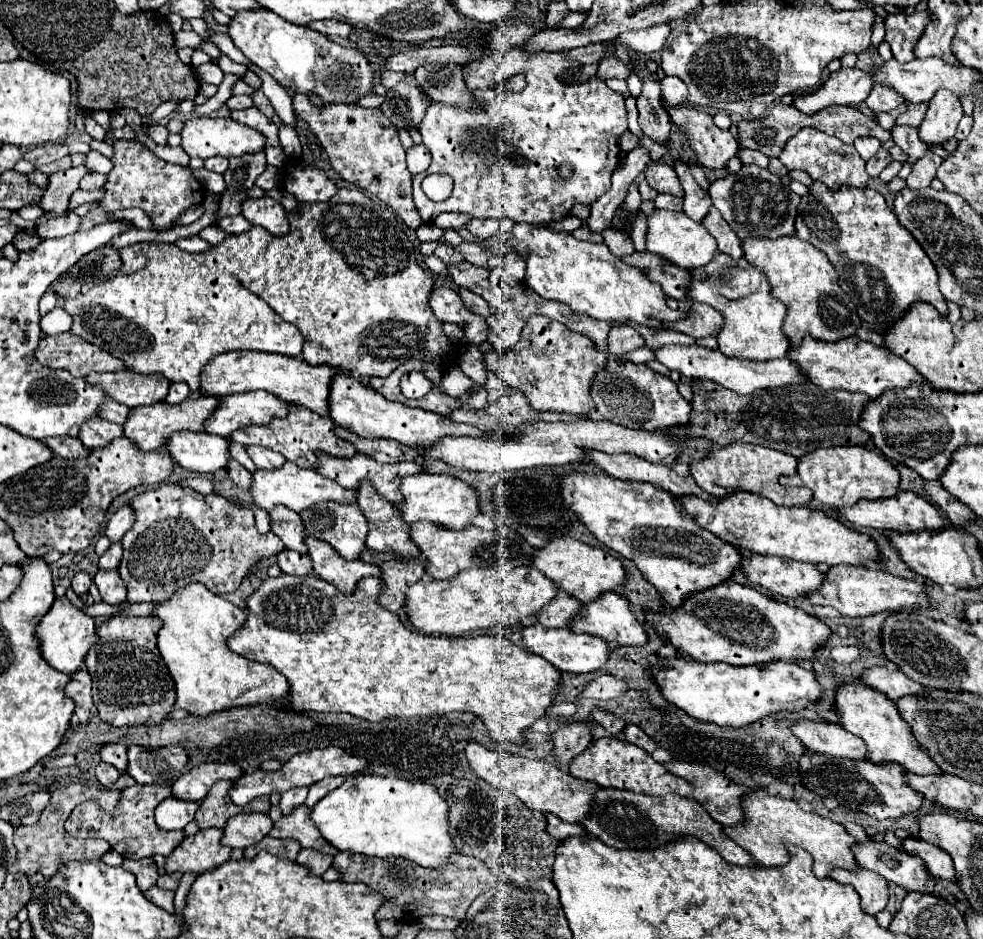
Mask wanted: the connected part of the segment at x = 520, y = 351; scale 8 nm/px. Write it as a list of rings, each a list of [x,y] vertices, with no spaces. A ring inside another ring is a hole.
[[[544,315],[530,317],[522,339],[500,361],[496,373],[514,389],[520,389],[536,411],[590,415],[596,411],[590,389],[596,373],[606,367],[608,353],[596,353],[588,337],[572,333],[566,325]]]

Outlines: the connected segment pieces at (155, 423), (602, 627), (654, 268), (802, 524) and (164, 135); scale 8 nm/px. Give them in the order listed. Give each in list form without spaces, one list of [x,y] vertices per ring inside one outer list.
[[[190,395],[186,397],[182,403],[178,405],[170,405],[170,403],[156,403],[156,405],[148,405],[148,407],[136,407],[128,421],[124,423],[124,433],[126,437],[130,437],[140,449],[144,451],[158,451],[166,445],[168,437],[176,431],[202,431],[208,417],[216,411],[216,407],[220,405],[222,397],[218,395]]]
[[[604,593],[600,601],[584,605],[582,613],[570,625],[576,633],[604,637],[612,647],[646,645],[648,635],[630,611],[630,601],[618,593]]]
[[[632,253],[622,259],[628,265],[638,267],[650,281],[662,285],[664,293],[672,299],[686,301],[692,285],[692,275],[684,273],[684,269],[676,269],[676,265],[668,265],[668,261],[660,261],[660,257],[652,253]]]
[[[734,493],[732,497],[722,497],[708,503],[698,497],[680,497],[686,513],[690,513],[696,523],[712,531],[722,541],[748,549],[758,555],[776,555],[782,559],[802,561],[802,563],[826,563],[828,567],[848,563],[866,565],[870,561],[880,561],[878,545],[866,535],[846,527],[842,521],[826,515],[824,511],[814,511],[808,507],[780,507],[766,497],[752,493]]]
[[[162,123],[150,125],[148,137],[150,137],[154,143],[158,143],[158,145],[166,145],[166,141],[168,141],[168,129],[166,129],[166,125],[162,125]]]

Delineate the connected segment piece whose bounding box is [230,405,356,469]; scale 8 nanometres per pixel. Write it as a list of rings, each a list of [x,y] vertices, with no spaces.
[[[292,405],[290,413],[286,419],[276,419],[276,421],[270,421],[266,427],[258,427],[258,425],[252,425],[252,427],[244,427],[244,429],[238,429],[230,435],[232,441],[236,443],[242,443],[242,445],[262,445],[262,447],[268,447],[272,451],[278,451],[282,453],[288,461],[300,465],[300,467],[308,467],[308,461],[310,465],[316,469],[318,467],[318,459],[316,459],[316,451],[326,451],[330,455],[336,455],[336,457],[352,457],[356,453],[356,447],[340,437],[336,437],[334,433],[334,423],[332,419],[328,417],[322,417],[306,407],[296,407]]]

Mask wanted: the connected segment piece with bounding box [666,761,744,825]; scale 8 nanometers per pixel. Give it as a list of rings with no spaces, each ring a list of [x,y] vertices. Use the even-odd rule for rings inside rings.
[[[670,761],[666,769],[694,787],[694,799],[704,805],[704,809],[722,825],[744,823],[742,797],[744,791],[740,785],[726,779],[712,767],[692,765],[686,761]]]

